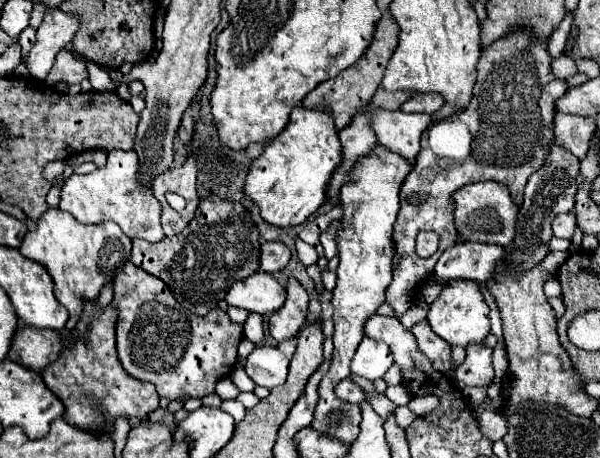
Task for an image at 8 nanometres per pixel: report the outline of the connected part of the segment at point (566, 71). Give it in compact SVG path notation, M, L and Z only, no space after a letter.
M561 54L557 60L551 62L551 72L557 78L567 80L567 78L571 78L571 76L577 74L577 66L575 66L575 62L571 58L567 58L567 54Z

